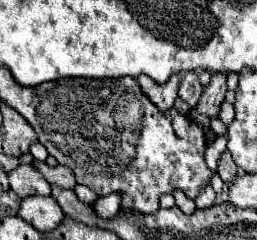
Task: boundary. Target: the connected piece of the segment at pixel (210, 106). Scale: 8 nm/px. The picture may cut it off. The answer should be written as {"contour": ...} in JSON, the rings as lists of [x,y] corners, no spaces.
{"contour":[[[213,74],[209,86],[205,88],[205,92],[197,104],[197,112],[205,114],[209,118],[217,116],[225,94],[227,94],[227,74]]]}

